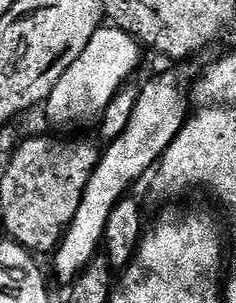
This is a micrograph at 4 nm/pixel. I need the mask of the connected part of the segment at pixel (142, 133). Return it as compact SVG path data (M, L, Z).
M176 71L156 75L145 87L139 88L129 124L116 140L103 148L94 173L90 173L90 181L86 181L82 201L78 201L78 213L74 213L74 221L70 221L67 233L54 252L56 275L64 285L71 284L97 256L102 247L106 221L121 199L131 192L128 190L132 183L138 182L148 170L151 172L161 156L171 148L174 137L178 137L190 113L184 105L184 99L186 103L185 92L184 95L180 92L180 75Z

